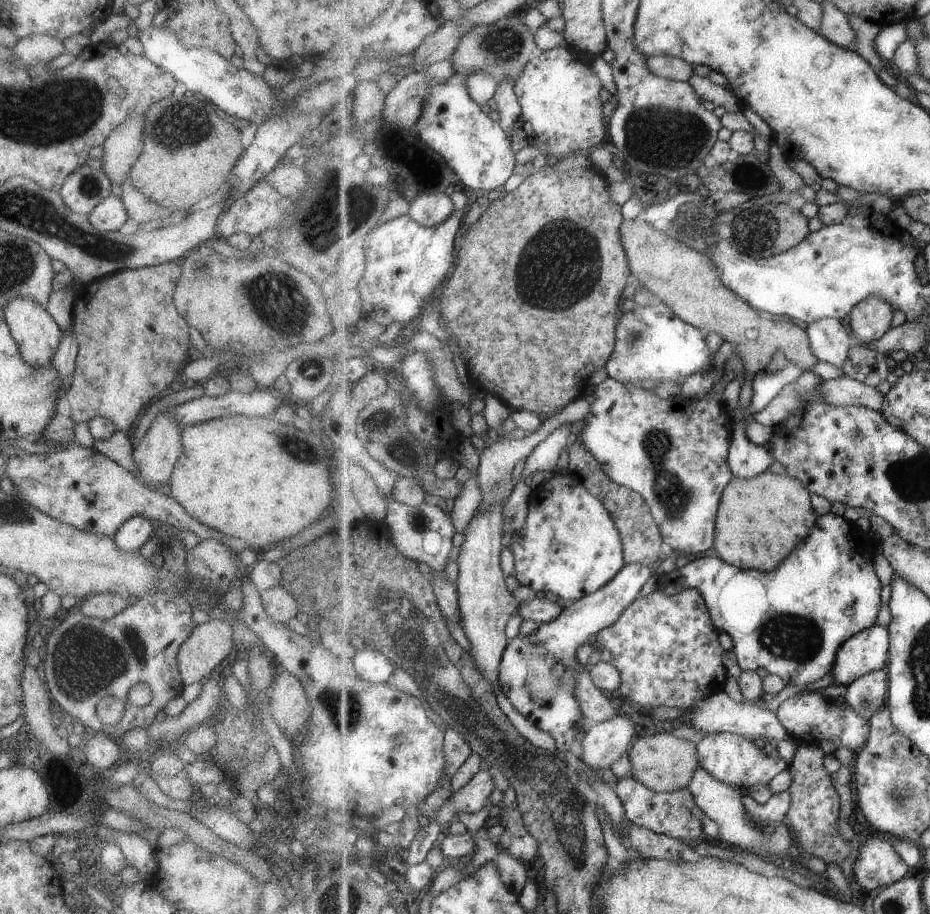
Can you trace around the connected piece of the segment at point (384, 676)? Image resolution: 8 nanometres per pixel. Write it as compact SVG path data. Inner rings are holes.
M350 644L357 674L367 682L387 683L395 674L396 664L382 652L363 645Z

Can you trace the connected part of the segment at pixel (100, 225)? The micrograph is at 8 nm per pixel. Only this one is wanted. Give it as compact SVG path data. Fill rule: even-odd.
M111 193L89 211L87 218L96 231L109 232L119 230L128 216L121 199Z

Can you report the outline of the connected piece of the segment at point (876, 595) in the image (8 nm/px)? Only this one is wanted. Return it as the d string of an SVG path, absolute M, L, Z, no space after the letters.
M833 512L821 515L805 544L795 548L795 552L773 572L743 569L727 564L719 556L701 557L695 562L677 568L665 576L665 586L659 592L675 595L689 588L697 588L719 630L732 639L732 652L735 654L741 671L755 671L765 668L769 673L780 676L787 684L805 686L815 684L823 676L833 672L839 648L865 629L876 625L883 606L883 582L875 572L873 562L873 541L870 534L863 534L856 525L837 516Z

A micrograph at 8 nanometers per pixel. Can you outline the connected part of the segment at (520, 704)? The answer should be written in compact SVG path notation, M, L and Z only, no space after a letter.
M626 564L625 568L609 584L600 588L593 594L588 594L575 602L568 603L563 612L555 619L545 624L539 625L539 630L531 636L521 636L518 634L510 640L506 651L503 653L503 660L499 667L499 680L503 687L503 692L507 693L513 706L528 718L535 726L550 732L555 738L558 752L574 752L579 728L583 728L583 722L586 720L579 700L575 698L575 682L579 668L584 665L577 659L577 650L583 644L594 643L595 636L604 628L609 628L615 624L616 620L621 618L623 612L627 610L632 602L637 600L641 586L649 582L651 576L655 576L661 566L645 566L645 564Z

